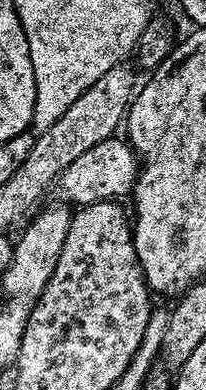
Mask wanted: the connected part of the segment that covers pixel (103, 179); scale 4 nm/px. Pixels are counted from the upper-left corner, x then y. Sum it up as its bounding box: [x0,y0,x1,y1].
[55,134,139,206]

